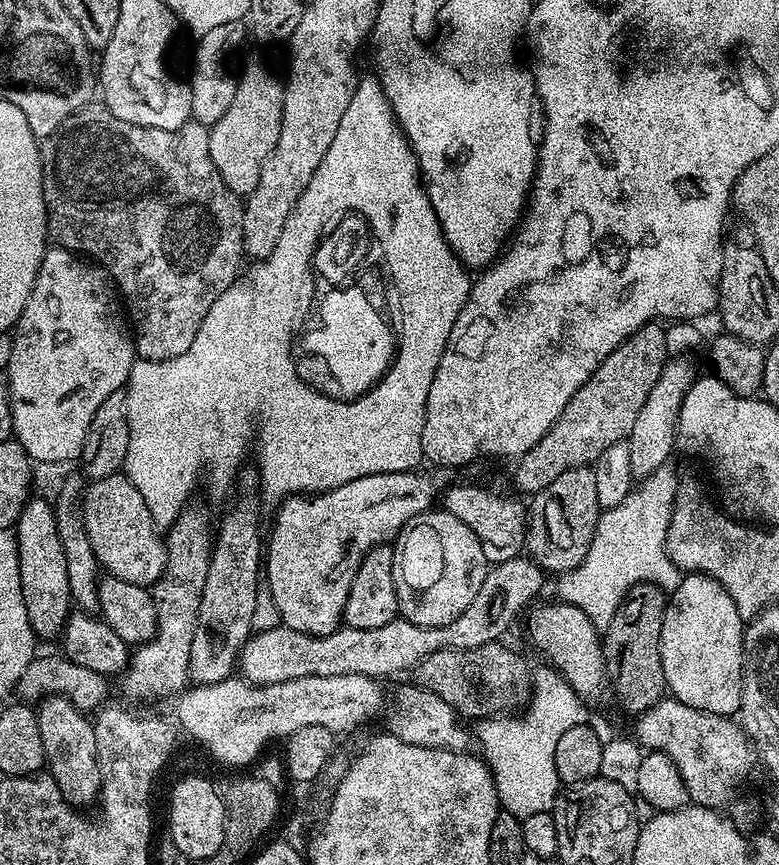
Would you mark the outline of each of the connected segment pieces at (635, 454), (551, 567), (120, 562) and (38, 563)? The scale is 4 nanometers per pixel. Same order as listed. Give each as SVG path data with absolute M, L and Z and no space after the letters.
M672 358L665 363L662 374L658 374L658 382L650 386L650 394L646 394L646 406L638 410L634 430L630 430L626 438L633 477L643 478L659 473L668 455L674 452L682 398L686 398L686 390L690 390L696 379L698 379L698 371L696 372L695 366L688 361L688 358Z
M588 466L582 468L571 468L570 470L566 470L566 474L558 474L558 478L554 478L554 482L550 482L550 486L546 486L546 490L535 493L535 495L531 497L531 500L532 508L530 504L530 511L526 516L527 555L533 560L534 563L540 565L540 567L544 569L545 573L552 574L552 572L556 572L555 574L563 574L565 572L574 571L575 568L577 568L577 566L582 562L582 558L586 556L586 550L590 548L590 542L594 538L596 523L598 522L598 518L600 517L600 513L602 511L600 503L598 502L598 490L594 483L594 474L592 473L592 468Z
M123 474L91 481L82 493L82 511L84 528L88 531L90 546L94 546L96 560L107 575L122 578L122 582L130 582L139 588L148 588L156 583L168 561L168 549L165 537L161 533L160 536L156 533L159 532L158 526L146 506L146 498L138 494L134 482L130 482Z
M29 499L14 525L18 546L18 570L22 578L22 602L26 602L26 618L30 618L32 632L41 641L61 635L70 613L73 611L70 581L66 575L66 554L62 554L62 542L58 538L56 510L44 500Z

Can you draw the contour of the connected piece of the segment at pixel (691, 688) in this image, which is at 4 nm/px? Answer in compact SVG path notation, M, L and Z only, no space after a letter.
M688 574L668 596L666 614L662 618L662 670L667 691L675 699L694 710L715 716L735 717L740 710L740 687L744 681L745 620L738 614L738 606L724 587L714 578Z

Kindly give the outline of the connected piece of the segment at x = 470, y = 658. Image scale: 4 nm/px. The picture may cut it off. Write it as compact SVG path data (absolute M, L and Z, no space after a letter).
M492 641L469 650L438 650L421 660L414 674L417 683L450 704L458 715L487 719L507 711L508 706L531 693L532 681L525 662L503 643Z

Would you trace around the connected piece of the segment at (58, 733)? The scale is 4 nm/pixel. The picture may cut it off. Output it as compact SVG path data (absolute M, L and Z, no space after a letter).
M45 696L39 701L36 717L38 734L42 736L47 775L54 778L68 804L77 810L88 810L100 798L100 763L96 753L93 721L61 696Z

